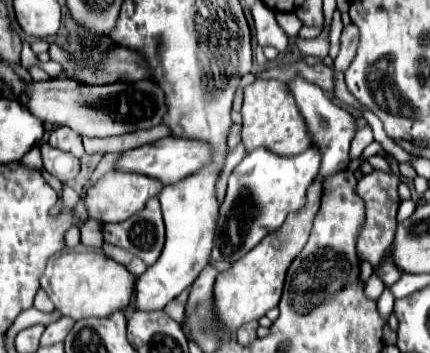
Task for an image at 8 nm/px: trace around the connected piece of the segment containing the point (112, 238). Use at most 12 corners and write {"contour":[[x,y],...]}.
{"contour":[[160,201],[130,221],[108,223],[104,239],[152,265],[164,247]]}

